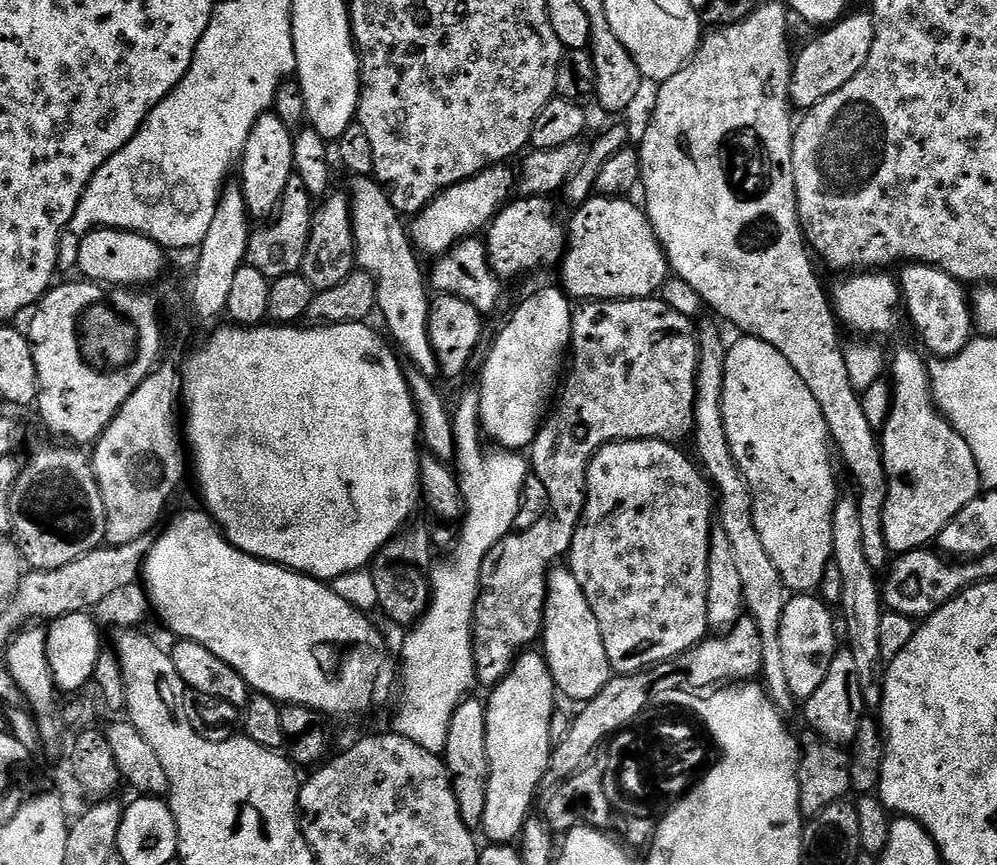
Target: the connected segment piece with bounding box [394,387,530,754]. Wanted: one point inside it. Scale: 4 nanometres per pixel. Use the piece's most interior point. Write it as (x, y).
(436, 670)

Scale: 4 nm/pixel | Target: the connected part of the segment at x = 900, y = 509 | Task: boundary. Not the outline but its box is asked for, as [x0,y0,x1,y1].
[882,348,981,554]

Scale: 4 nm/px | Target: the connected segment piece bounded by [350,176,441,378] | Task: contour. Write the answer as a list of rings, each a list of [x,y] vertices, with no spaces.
[[[357,176],[351,182],[353,184],[350,199],[356,239],[356,262],[363,271],[376,279],[378,316],[384,319],[389,332],[387,335],[394,341],[403,359],[422,374],[433,378],[439,377],[440,363],[428,333],[432,309],[430,284],[426,279],[425,269],[423,272],[419,262],[416,261],[418,252],[410,243],[410,232],[406,227],[405,217],[394,210],[390,198],[375,179]]]

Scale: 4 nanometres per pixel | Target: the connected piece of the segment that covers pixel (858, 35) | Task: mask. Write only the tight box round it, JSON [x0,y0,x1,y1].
[790,11,876,110]

